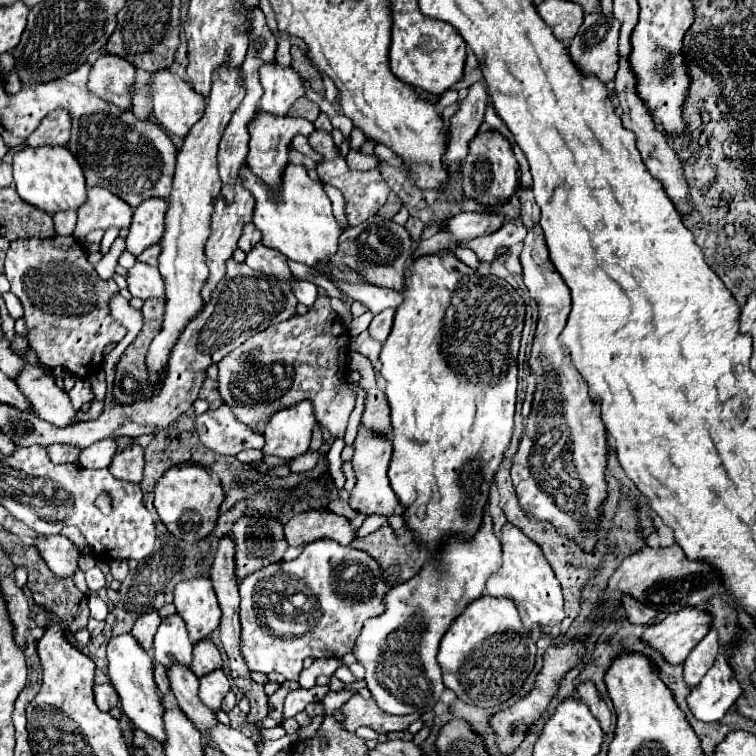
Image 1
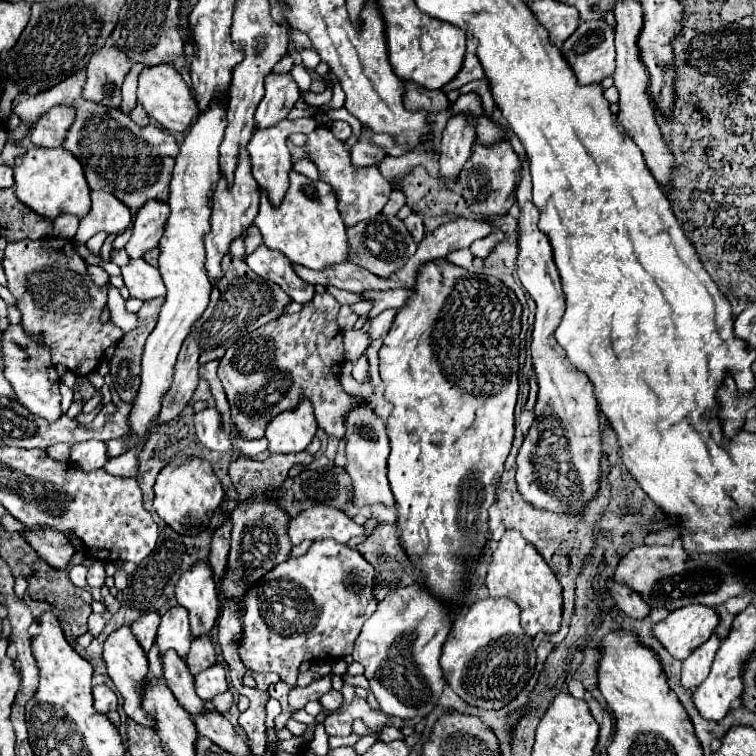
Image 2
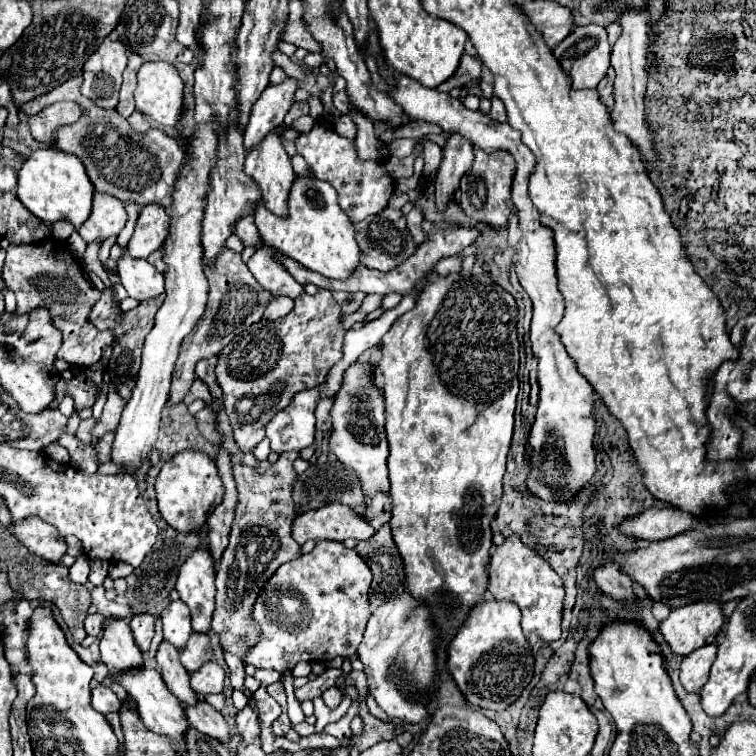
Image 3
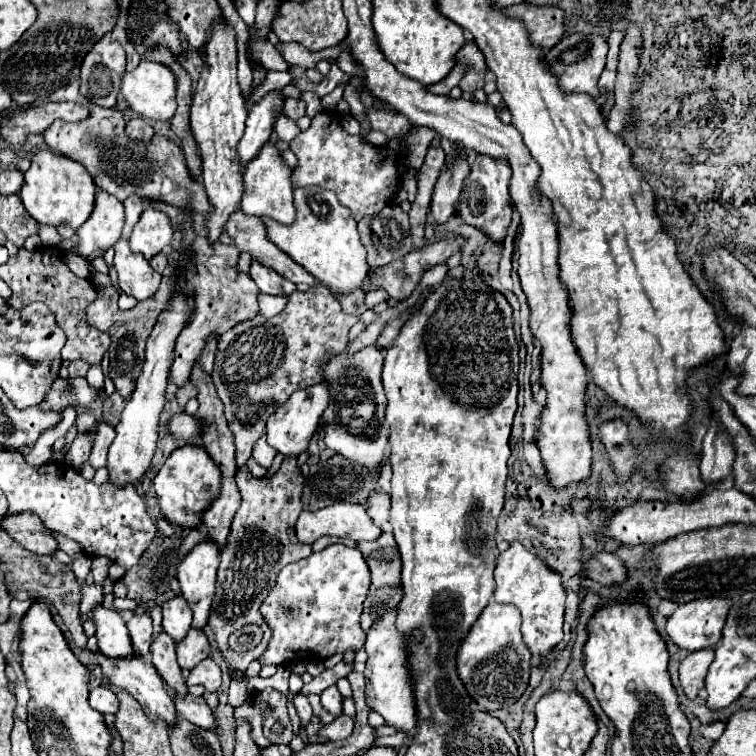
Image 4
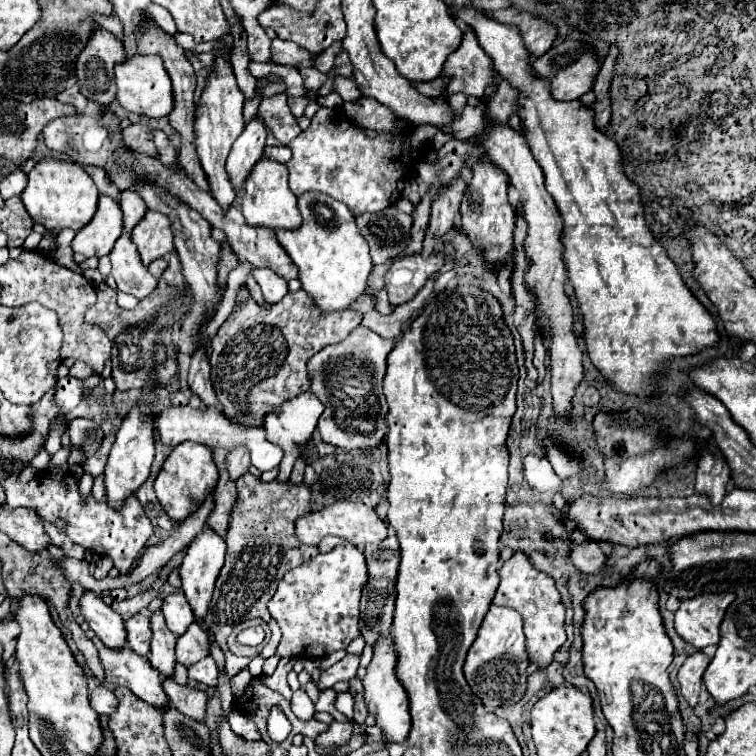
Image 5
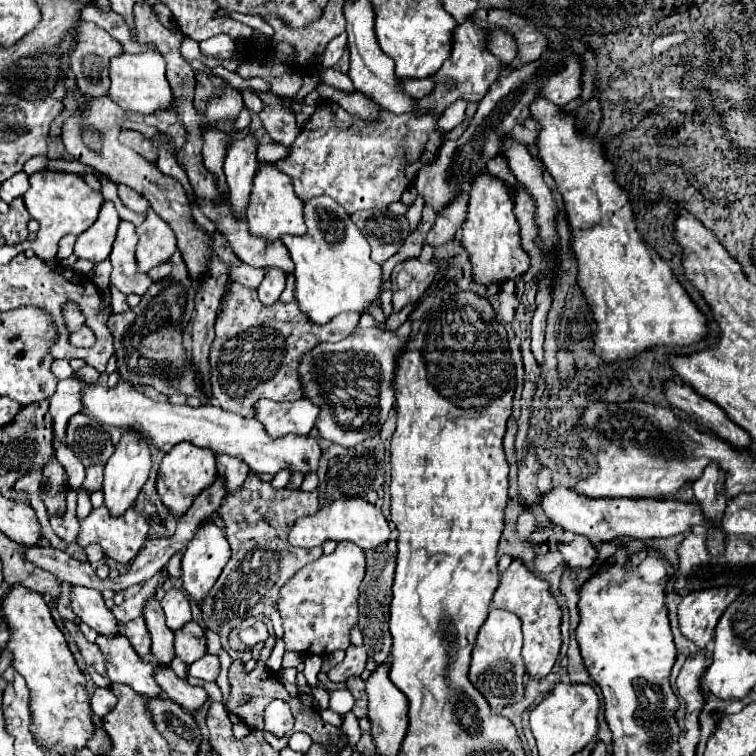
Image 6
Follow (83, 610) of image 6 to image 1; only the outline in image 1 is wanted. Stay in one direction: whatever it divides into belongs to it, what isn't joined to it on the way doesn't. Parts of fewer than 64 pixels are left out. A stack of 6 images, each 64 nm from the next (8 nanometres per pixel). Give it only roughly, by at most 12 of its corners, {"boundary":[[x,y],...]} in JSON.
{"boundary":[[132,634],[108,644],[124,714],[166,744],[154,662]]}

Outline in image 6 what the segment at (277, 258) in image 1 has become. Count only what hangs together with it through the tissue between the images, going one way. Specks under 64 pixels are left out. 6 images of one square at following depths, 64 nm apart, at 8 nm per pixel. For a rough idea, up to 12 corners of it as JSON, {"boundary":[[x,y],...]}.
{"boundary":[[270,268],[258,286],[260,302],[274,304],[284,292],[286,274]]}

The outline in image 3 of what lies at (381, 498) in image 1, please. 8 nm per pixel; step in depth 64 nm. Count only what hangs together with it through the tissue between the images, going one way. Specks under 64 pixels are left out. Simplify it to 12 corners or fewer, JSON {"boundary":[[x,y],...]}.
{"boundary":[[346,370],[328,442],[364,498],[390,488],[384,396]]}

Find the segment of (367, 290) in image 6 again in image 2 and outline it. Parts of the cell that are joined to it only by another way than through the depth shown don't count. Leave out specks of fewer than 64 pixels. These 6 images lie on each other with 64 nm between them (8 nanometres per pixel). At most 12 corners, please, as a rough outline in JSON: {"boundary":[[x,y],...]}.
{"boundary":[[290,170],[280,206],[260,190],[268,248],[324,270],[348,260],[326,182]]}

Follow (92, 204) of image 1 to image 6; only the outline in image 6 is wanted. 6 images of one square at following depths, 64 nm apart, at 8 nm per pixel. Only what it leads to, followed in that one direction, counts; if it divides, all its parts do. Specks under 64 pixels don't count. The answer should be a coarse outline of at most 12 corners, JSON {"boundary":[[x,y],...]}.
{"boundary":[[106,200],[94,226],[74,244],[74,254],[94,264],[106,260],[120,216]]}

